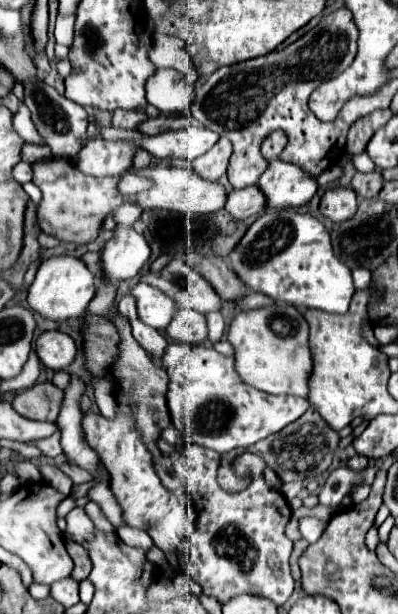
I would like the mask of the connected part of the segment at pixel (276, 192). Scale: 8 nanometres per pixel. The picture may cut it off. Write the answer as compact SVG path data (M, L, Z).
M270 132L270 136L266 136L266 142L262 142L262 156L266 156L268 168L258 178L256 186L262 188L262 194L266 196L266 206L268 208L296 208L296 206L304 206L304 204L310 202L310 198L318 190L318 184L316 184L316 180L310 174L302 172L294 164L286 164L286 162L280 160L280 152L282 152L284 146L286 146L284 132Z

